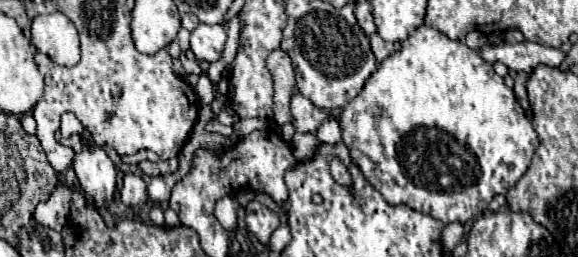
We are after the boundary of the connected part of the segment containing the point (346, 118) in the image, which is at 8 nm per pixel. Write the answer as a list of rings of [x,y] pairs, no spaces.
[[[422,25],[420,29],[416,29],[416,33],[406,39],[402,43],[402,49],[398,53],[394,53],[392,57],[384,59],[378,69],[370,75],[370,79],[366,81],[362,93],[358,97],[354,97],[354,101],[350,101],[342,115],[340,115],[340,129],[342,129],[342,139],[346,143],[346,147],[350,149],[350,155],[354,159],[354,163],[362,169],[364,177],[370,181],[370,185],[374,189],[378,189],[382,193],[382,197],[390,203],[390,205],[398,205],[404,203],[416,211],[424,211],[426,215],[442,221],[442,223],[470,223],[474,217],[482,215],[488,207],[488,203],[494,199],[494,195],[506,195],[510,187],[516,185],[516,181],[526,173],[526,169],[530,167],[532,155],[538,147],[538,135],[530,123],[530,119],[526,117],[524,109],[520,107],[520,103],[514,97],[514,91],[510,87],[506,87],[504,79],[500,75],[494,73],[492,65],[488,65],[484,59],[480,59],[476,55],[476,51],[472,51],[466,43],[462,41],[452,41],[448,39],[444,33]]]

